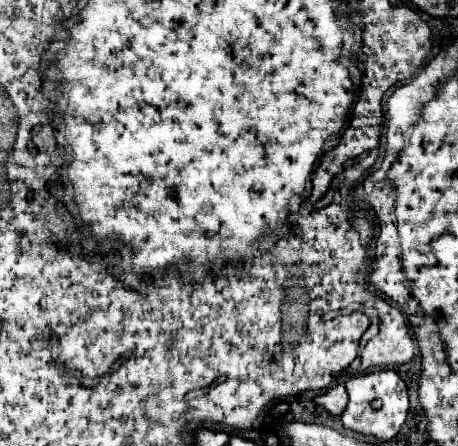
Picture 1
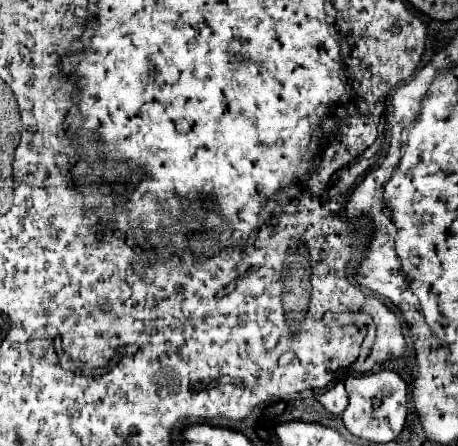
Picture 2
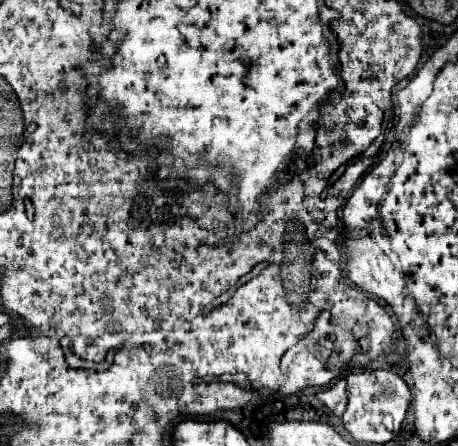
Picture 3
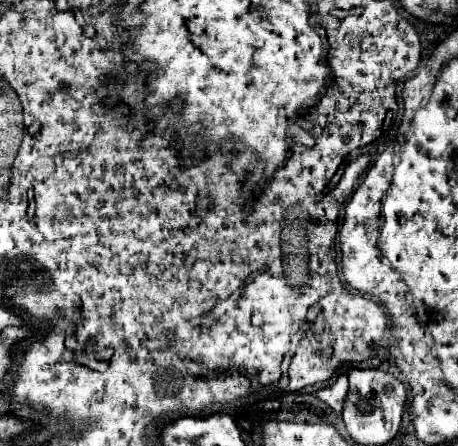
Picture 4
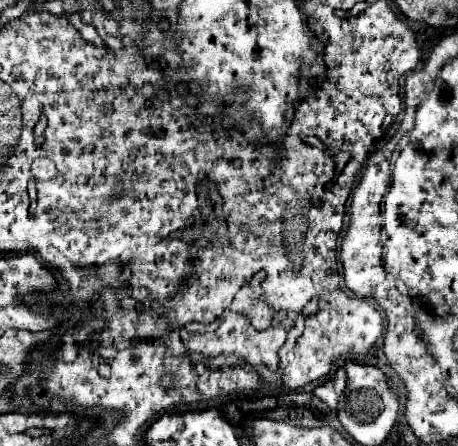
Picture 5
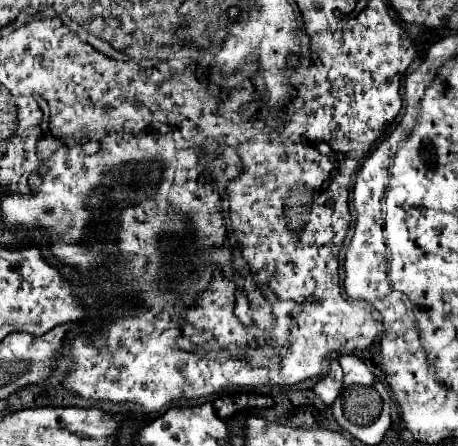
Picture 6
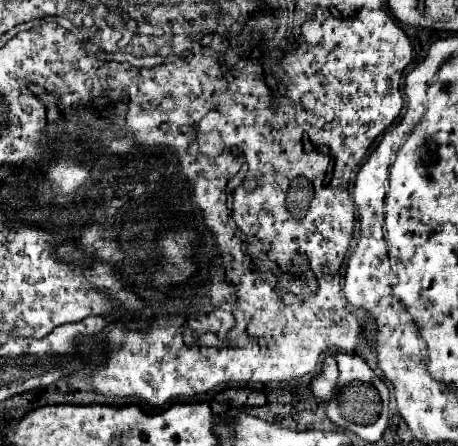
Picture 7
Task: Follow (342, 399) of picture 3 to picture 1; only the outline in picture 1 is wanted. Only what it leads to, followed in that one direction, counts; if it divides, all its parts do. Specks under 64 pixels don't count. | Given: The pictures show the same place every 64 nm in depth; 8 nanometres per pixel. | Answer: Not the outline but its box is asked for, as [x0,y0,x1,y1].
[314,384,348,416]

